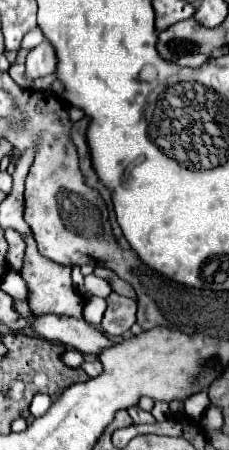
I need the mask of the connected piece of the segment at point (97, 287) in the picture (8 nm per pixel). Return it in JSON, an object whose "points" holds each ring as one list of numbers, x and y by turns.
{"points":[[85,275,85,293,89,297,107,297,111,293,111,287,105,279,99,279,95,275]]}

